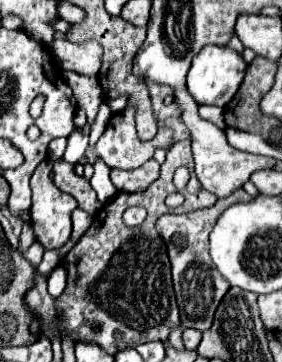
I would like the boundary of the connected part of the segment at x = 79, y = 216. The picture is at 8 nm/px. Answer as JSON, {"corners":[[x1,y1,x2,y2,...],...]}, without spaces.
{"corners":[[79,208,71,214,71,218,73,218,73,234,69,238,69,251,75,246,77,240,87,232,87,228,91,226,91,216]]}

